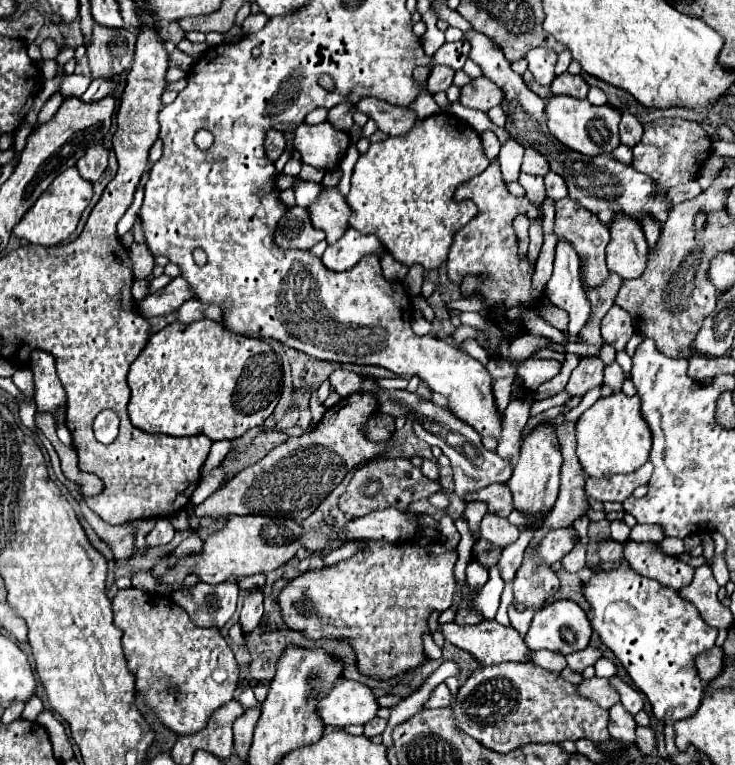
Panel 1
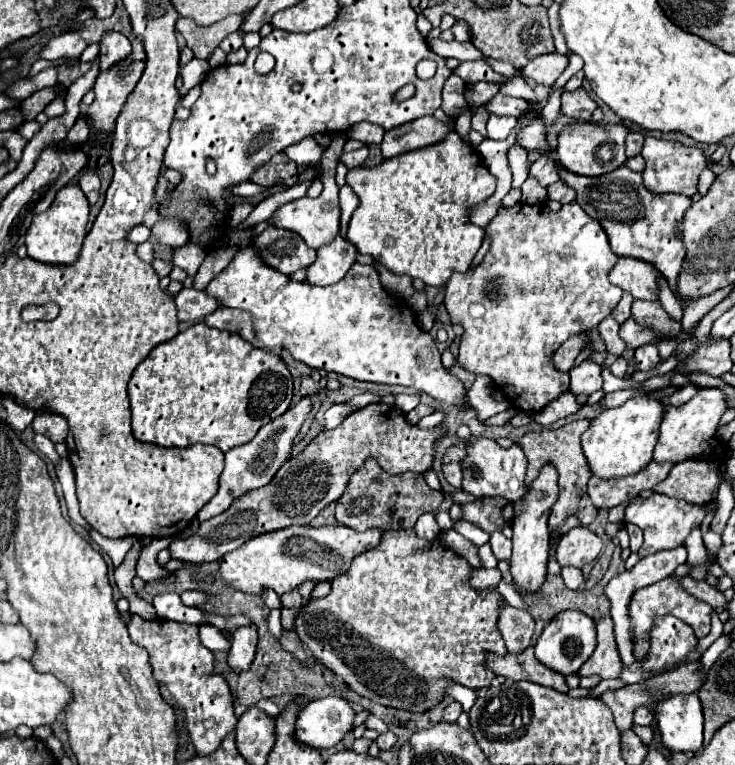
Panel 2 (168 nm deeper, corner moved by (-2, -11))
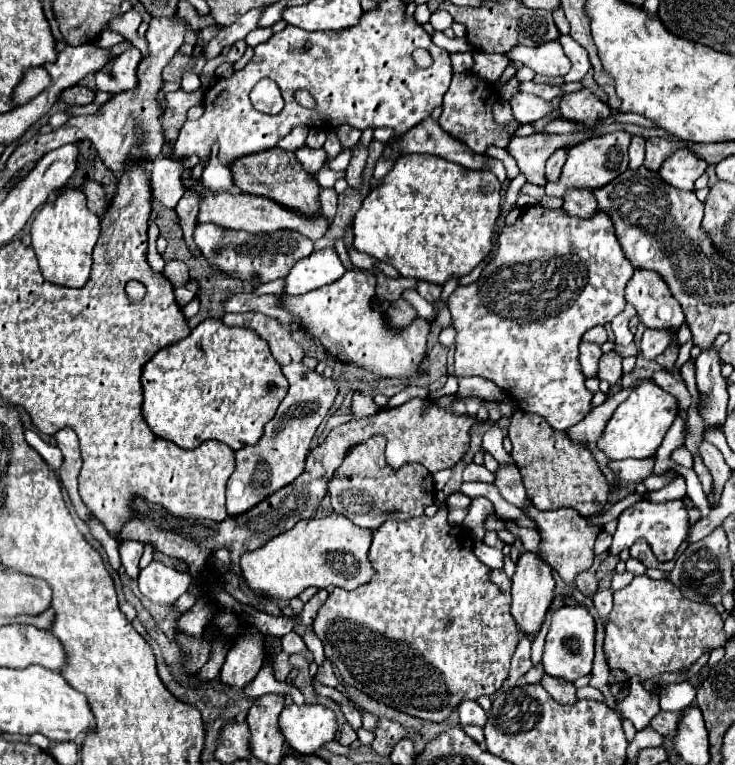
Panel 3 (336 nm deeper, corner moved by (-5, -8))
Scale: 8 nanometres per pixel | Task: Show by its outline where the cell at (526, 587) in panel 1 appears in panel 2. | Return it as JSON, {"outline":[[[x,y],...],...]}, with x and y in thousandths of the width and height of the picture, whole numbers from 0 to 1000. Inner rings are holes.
{"outline":[[[786,549],[786,552],[776,552],[776,554],[767,554],[754,562],[716,565],[710,573],[702,575],[702,580],[707,580],[707,586],[713,588],[713,593],[718,599],[716,635],[721,635],[721,630],[727,630],[727,625],[732,625],[732,617],[737,609],[754,607],[759,614],[759,654],[751,661],[748,675],[746,675],[746,688],[751,693],[759,690],[770,677],[776,677],[778,669],[792,682],[792,688],[800,688],[814,672],[814,664],[805,661],[805,654],[800,651],[800,643],[797,643],[797,633],[800,633],[805,617],[800,614],[800,601],[795,599],[795,591],[789,583],[789,570],[795,567],[795,562],[800,562],[800,557],[803,557],[800,549]]]}

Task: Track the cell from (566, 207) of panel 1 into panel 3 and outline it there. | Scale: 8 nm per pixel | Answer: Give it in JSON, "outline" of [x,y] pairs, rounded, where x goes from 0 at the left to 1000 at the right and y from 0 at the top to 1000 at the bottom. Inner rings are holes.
{"outline":[[[714,271],[698,294],[682,299],[679,328],[668,344],[663,344],[654,362],[641,373],[622,375],[608,393],[616,427],[622,430],[619,490],[652,490],[671,498],[690,516],[701,516],[701,529],[709,537],[741,545],[752,561],[766,563],[785,556],[804,537],[807,519],[788,485],[785,451],[799,430],[834,420],[834,414],[850,404],[848,378],[861,354],[837,312],[837,299],[826,281],[810,278],[799,286],[788,286],[771,281],[769,273]]]}

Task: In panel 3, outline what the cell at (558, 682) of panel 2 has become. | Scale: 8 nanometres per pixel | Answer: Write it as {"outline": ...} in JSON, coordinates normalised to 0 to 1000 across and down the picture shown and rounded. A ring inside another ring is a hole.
{"outline":[[[739,882],[736,895],[758,914],[758,919],[782,919],[782,895],[771,893],[769,888],[752,885],[752,882]]]}

